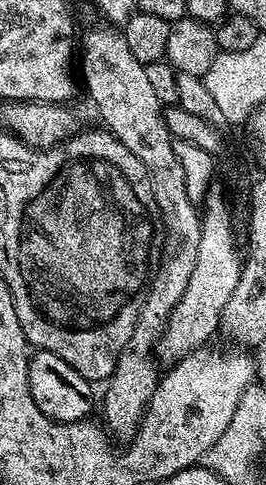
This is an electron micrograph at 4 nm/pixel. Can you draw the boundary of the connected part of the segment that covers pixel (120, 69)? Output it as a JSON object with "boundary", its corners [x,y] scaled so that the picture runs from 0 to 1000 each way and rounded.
{"boundary":[[[395,56],[410,60],[350,60],[335,70],[323,72],[308,85],[297,85],[297,151],[320,157],[320,175],[312,167],[312,184],[335,190],[335,200],[350,206],[350,216],[365,223],[365,233],[380,239],[376,256],[391,260],[406,272],[421,274],[429,282],[447,287],[447,295],[462,295],[462,303],[477,303],[477,311],[492,311],[492,320],[508,320],[508,328],[523,328],[523,336],[538,336],[538,344],[560,355],[560,367],[575,379],[575,400],[583,402],[583,419],[590,421],[590,433],[605,445],[605,460],[613,466],[613,503],[605,507],[605,540],[590,553],[590,563],[579,567],[575,577],[560,581],[560,606],[545,612],[538,633],[523,641],[515,652],[515,672],[492,682],[492,699],[477,707],[477,715],[462,715],[462,724],[447,732],[447,740],[432,748],[432,765],[421,777],[402,788],[402,800],[410,804],[395,810],[395,868],[387,876],[398,887],[429,903],[459,901],[459,905],[481,905],[515,891],[519,880],[530,878],[530,866],[545,862],[545,845],[560,841],[560,825],[568,814],[583,806],[598,784],[598,746],[583,734],[583,722],[590,715],[590,701],[605,695],[605,685],[620,680],[620,670],[635,662],[635,652],[658,641],[658,633],[688,616],[688,604],[703,600],[703,584],[718,584],[718,559],[733,559],[733,534],[748,526],[748,493],[756,491],[756,439],[748,437],[744,425],[722,414],[714,404],[703,402],[703,384],[695,379],[688,363],[688,344],[673,338],[673,326],[658,322],[658,303],[650,301],[654,287],[643,276],[628,270],[628,258],[613,239],[613,219],[598,204],[583,204],[583,188],[560,177],[553,165],[553,151],[545,136],[523,130],[523,122],[508,122],[508,113],[492,113],[492,97],[477,97],[477,80],[470,78],[466,66],[432,62],[425,56]]]}

